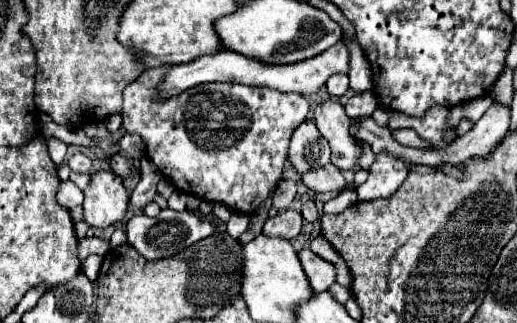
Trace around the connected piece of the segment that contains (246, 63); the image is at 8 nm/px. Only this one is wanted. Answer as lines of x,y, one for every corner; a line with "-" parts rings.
342,41
326,49
322,55
314,59
304,59
302,63
288,63
286,67
266,67
266,63
256,63
256,59
246,59
246,55
234,55
234,51
220,51
216,55
206,55
192,63
174,65
160,87
164,97
178,95
194,85
208,83
208,81
230,81
230,83
242,83
252,87
270,87
270,89
288,91
288,93
314,95
318,93
320,87
326,85
328,77
332,77
334,73
348,73
348,71
350,71
350,55
348,55
348,47

